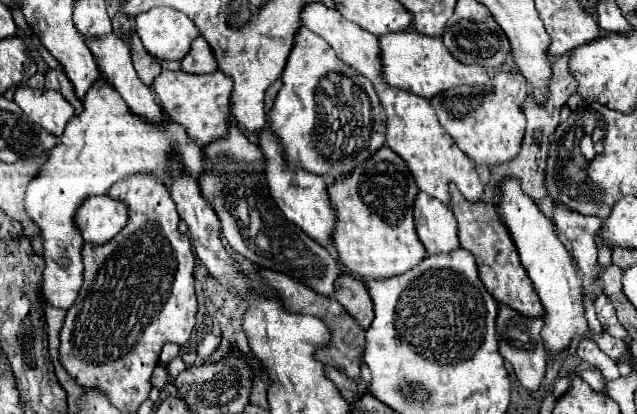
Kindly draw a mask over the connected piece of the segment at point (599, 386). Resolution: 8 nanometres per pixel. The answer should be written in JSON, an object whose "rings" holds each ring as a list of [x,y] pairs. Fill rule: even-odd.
{"rings":[[[588,369],[588,371],[582,371],[580,377],[596,391],[596,393],[604,393],[606,389],[606,379],[600,375],[598,369]]]}

